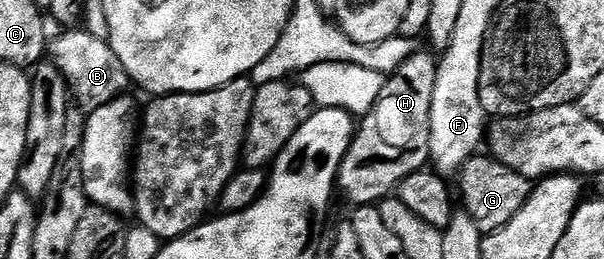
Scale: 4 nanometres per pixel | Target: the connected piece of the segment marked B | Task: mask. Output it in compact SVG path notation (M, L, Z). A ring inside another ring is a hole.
M67 28L49 42L49 58L61 68L68 86L71 87L74 105L90 112L128 93L129 79L121 60L113 52L110 42L97 40L85 28Z

